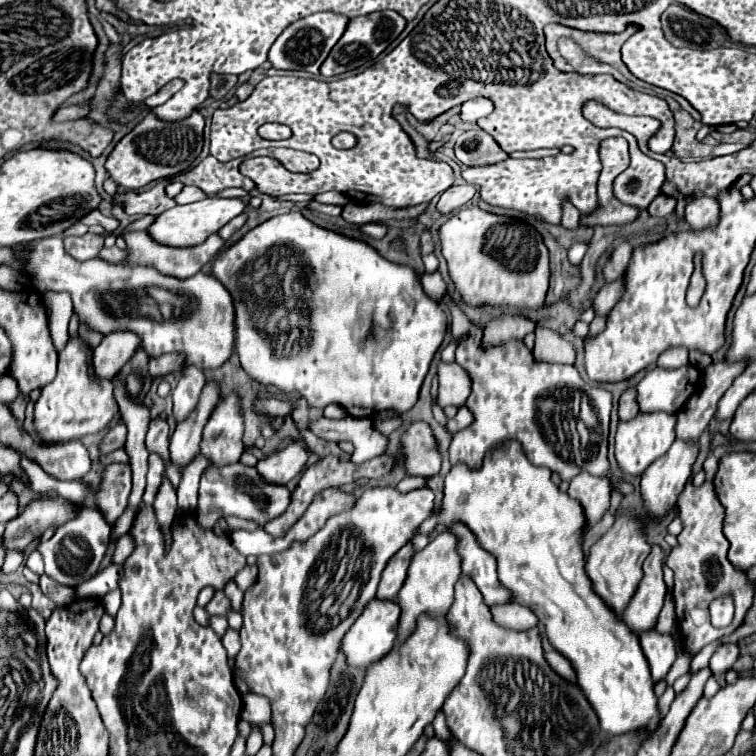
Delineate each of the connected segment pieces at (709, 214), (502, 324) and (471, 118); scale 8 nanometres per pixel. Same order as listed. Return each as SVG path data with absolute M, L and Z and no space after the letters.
M710 197L694 199L694 203L688 203L686 205L684 219L696 231L704 231L708 227L716 227L718 221L720 221L718 201L716 199L710 199Z
M504 315L500 319L492 319L488 327L484 329L484 339L482 343L486 347L496 347L502 345L510 339L524 339L528 333L532 333L536 323L528 317L514 317L514 315Z
M474 97L474 99L468 99L466 103L462 103L460 117L462 117L462 121L476 123L478 119L488 117L492 111L494 111L494 103L488 97Z

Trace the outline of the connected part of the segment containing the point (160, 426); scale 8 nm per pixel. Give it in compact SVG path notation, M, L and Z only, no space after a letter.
M152 419L146 433L146 447L152 453L158 453L164 459L164 469L168 469L168 443L170 443L170 431L166 419Z

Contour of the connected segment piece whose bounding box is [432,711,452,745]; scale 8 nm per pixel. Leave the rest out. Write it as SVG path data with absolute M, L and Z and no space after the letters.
M438 711L436 719L434 719L434 731L438 733L440 739L446 739L446 743L452 745L452 737L450 737L450 731L448 731L448 725L446 725L446 719L444 719L444 711Z

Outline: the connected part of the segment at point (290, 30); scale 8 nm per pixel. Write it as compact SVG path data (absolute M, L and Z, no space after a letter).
M314 13L310 17L302 17L288 25L284 33L276 39L268 53L268 61L274 69L290 69L290 71L308 71L312 75L320 75L320 65L328 57L330 49L342 37L348 19L344 15L334 13Z

